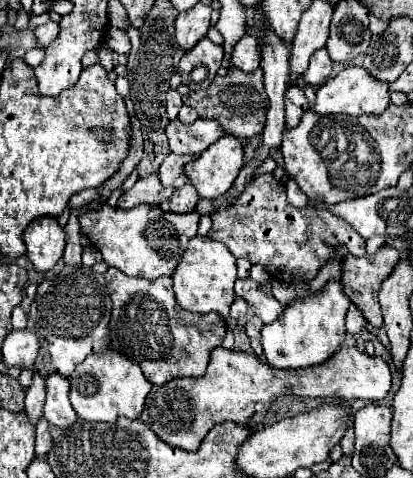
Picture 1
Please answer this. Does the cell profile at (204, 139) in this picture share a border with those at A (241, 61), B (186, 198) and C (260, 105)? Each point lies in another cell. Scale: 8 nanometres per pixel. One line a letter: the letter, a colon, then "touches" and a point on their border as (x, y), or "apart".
A: apart
B: apart
C: touches (214, 120)

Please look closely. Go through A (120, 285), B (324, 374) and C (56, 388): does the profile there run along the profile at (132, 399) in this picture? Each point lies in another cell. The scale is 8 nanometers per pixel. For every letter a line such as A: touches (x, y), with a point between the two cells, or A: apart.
A: touches (135, 363)
B: touches (144, 401)
C: touches (69, 399)

